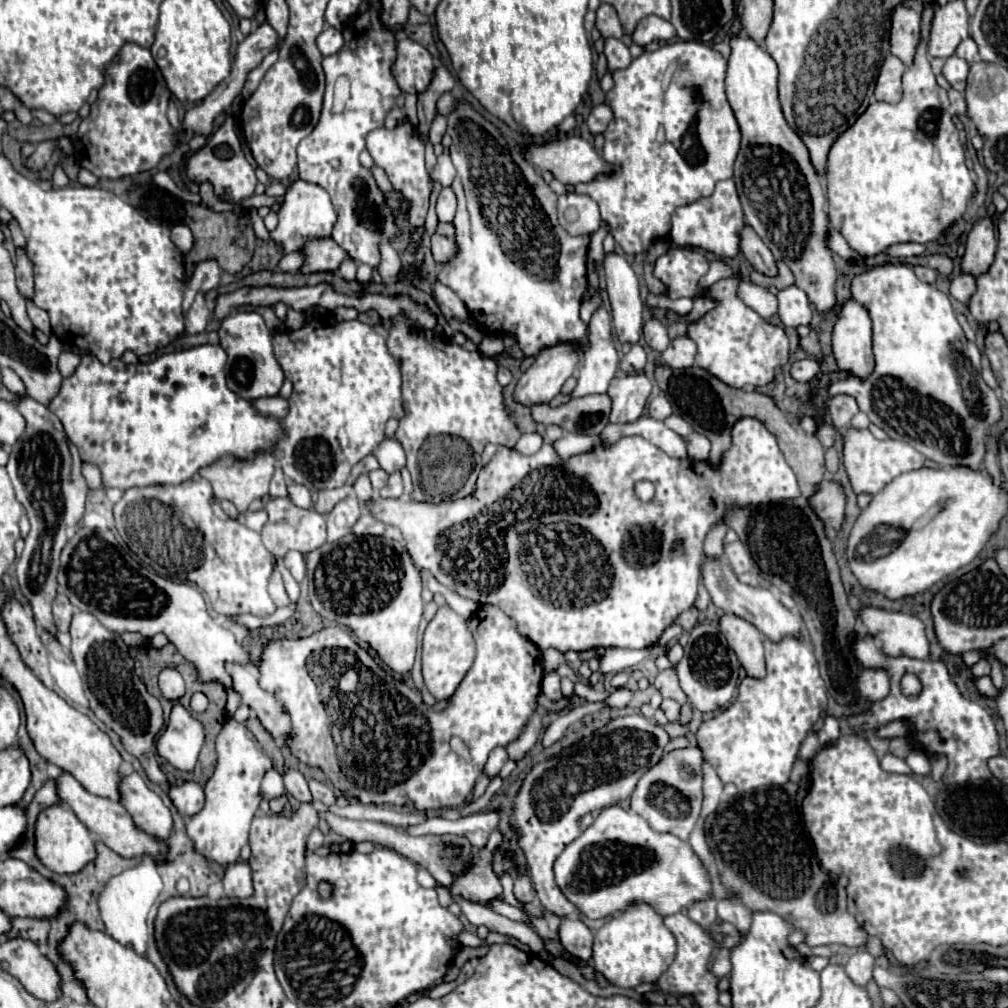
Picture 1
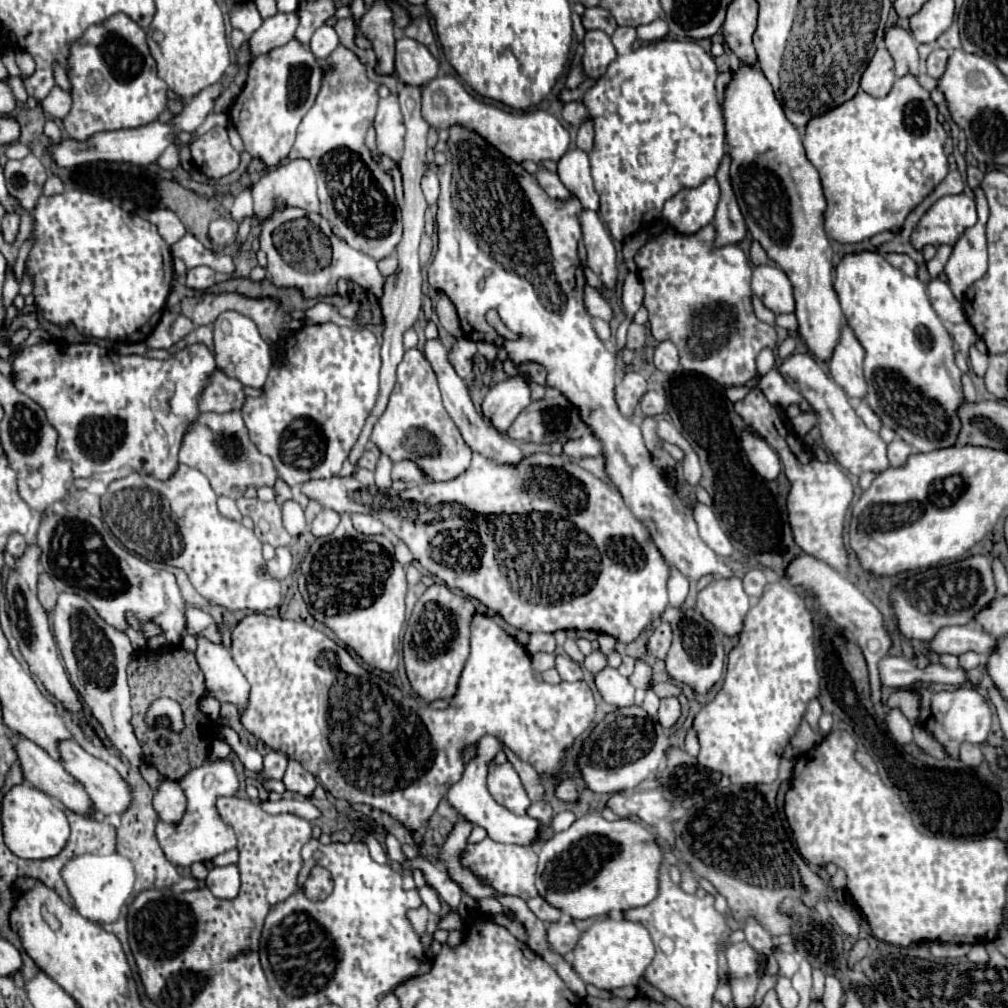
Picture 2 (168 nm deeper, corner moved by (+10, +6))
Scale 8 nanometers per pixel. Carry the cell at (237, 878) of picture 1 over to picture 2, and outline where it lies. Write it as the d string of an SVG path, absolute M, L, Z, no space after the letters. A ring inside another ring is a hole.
M235 864L221 866L221 868L211 868L209 876L205 878L207 888L213 892L217 898L235 898L239 894L239 870Z

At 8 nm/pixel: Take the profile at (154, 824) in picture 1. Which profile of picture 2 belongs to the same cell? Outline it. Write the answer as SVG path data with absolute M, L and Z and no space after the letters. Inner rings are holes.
M71 740L61 742L61 764L65 766L65 770L73 778L77 778L85 786L85 790L87 790L89 798L93 800L97 812L101 812L105 816L109 816L109 814L123 814L131 806L131 802L135 798L133 786L113 766L109 766L107 762L91 756L77 742L71 742Z

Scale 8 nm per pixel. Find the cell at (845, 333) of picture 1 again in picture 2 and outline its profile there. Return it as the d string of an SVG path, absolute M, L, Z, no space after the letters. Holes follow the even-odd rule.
M845 322L841 330L841 338L829 360L829 372L831 372L831 378L851 398L863 398L867 390L865 378L863 378L863 360L865 360L865 350L861 342L855 338L851 326Z

